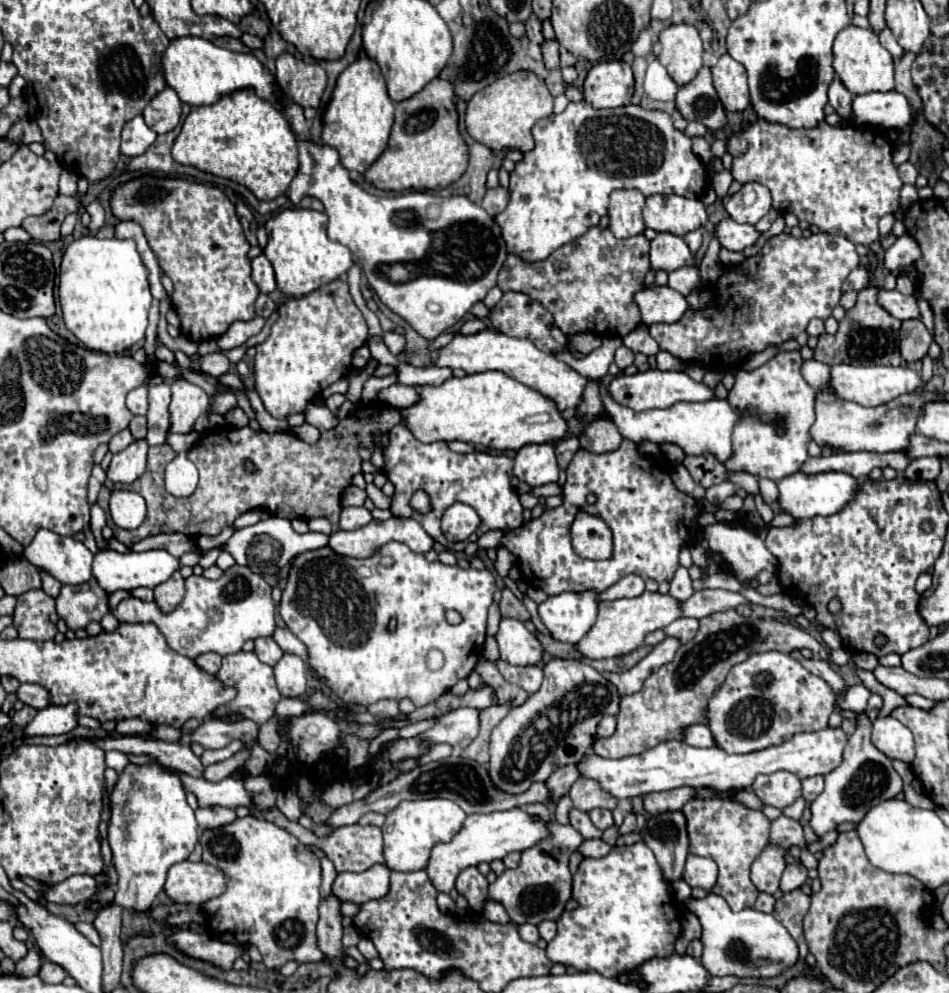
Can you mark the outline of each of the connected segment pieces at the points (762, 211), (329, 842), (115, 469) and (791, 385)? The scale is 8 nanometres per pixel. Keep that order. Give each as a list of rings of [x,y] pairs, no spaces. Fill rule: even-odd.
[[[746,183],[738,193],[734,193],[728,203],[728,215],[738,223],[756,225],[772,207],[770,191],[760,183]]]
[[[270,809],[270,811],[264,811],[264,813],[262,813],[262,811],[252,811],[252,815],[262,817],[262,819],[266,819],[266,821],[274,821],[276,825],[288,829],[302,845],[316,845],[316,847],[320,847],[320,849],[328,855],[328,859],[334,863],[334,867],[336,867],[338,873],[345,871],[362,872],[366,871],[368,867],[378,865],[378,863],[380,863],[380,865],[386,863],[386,861],[384,861],[384,843],[382,843],[382,829],[380,829],[380,827],[356,823],[356,825],[338,827],[330,837],[316,837],[314,833],[306,831],[302,825],[288,821],[278,809]]]
[[[138,439],[130,443],[124,451],[116,453],[106,473],[108,479],[112,479],[114,483],[134,483],[146,471],[148,447],[150,445],[146,439]]]
[[[780,351],[776,357],[772,357],[768,363],[754,371],[744,371],[744,368],[735,369],[735,383],[729,391],[720,382],[715,387],[717,399],[727,399],[734,407],[734,411],[740,414],[740,420],[736,423],[732,434],[733,453],[724,463],[730,471],[746,471],[754,477],[766,477],[772,481],[780,481],[796,471],[800,471],[800,465],[808,457],[808,443],[810,443],[810,427],[814,423],[814,399],[816,389],[808,387],[806,379],[802,377],[802,355],[800,351]],[[784,429],[784,435],[778,435],[778,431]]]

